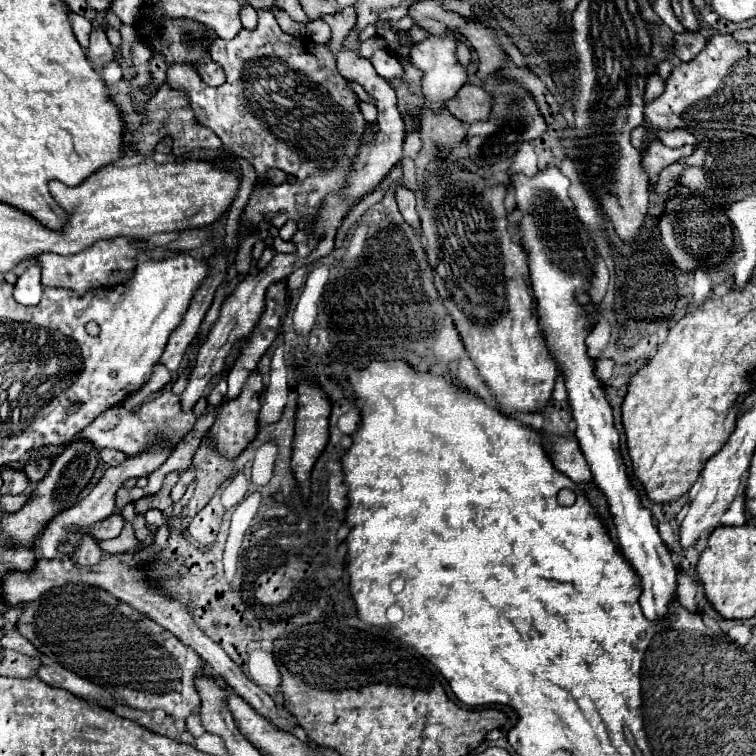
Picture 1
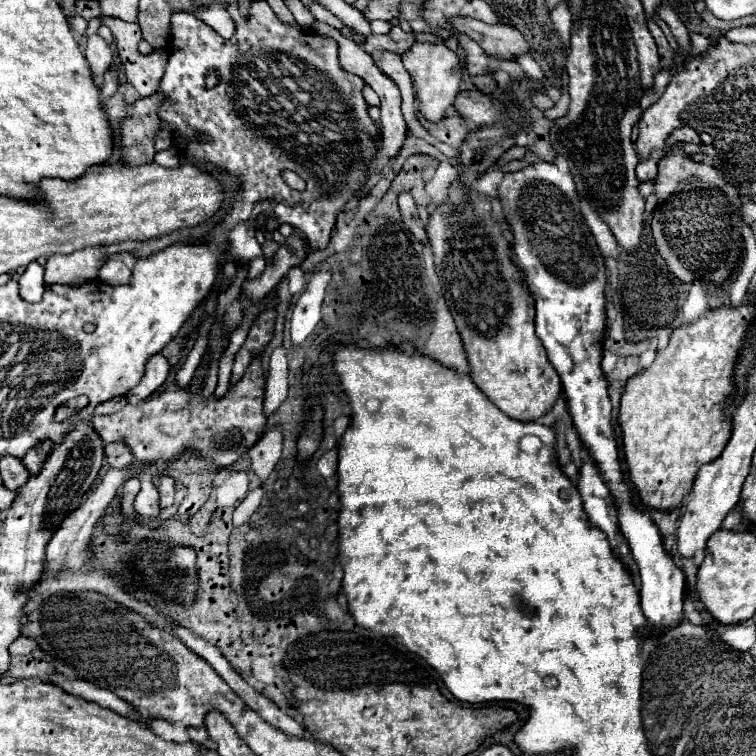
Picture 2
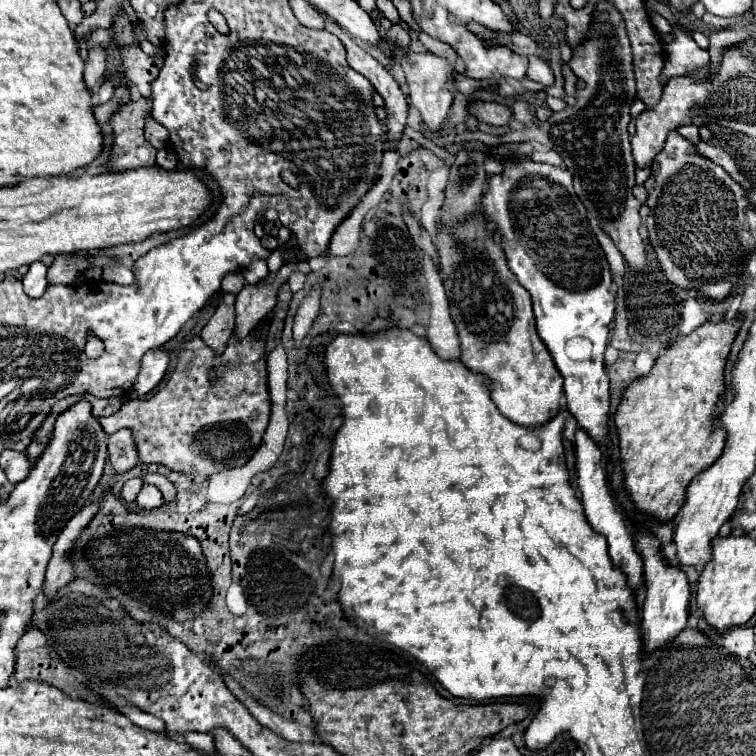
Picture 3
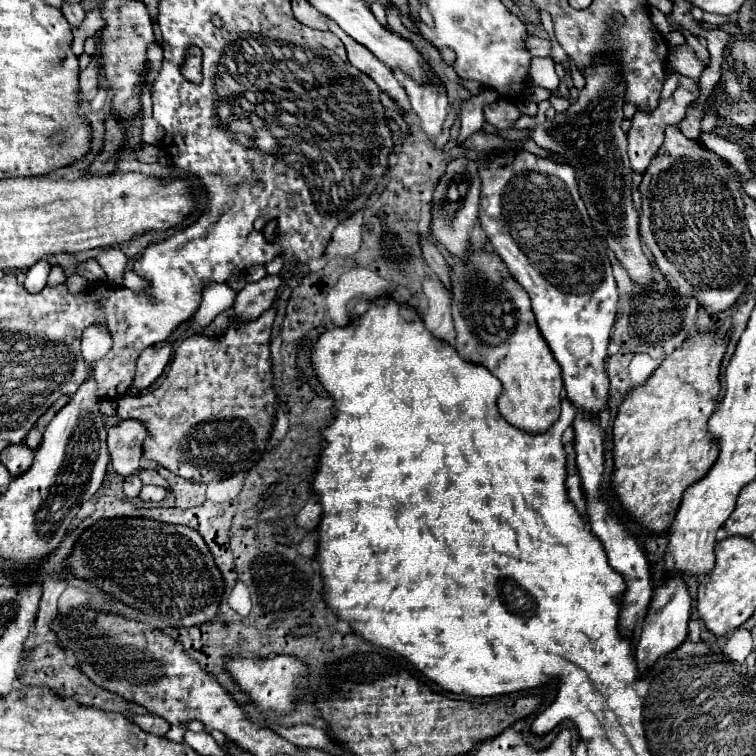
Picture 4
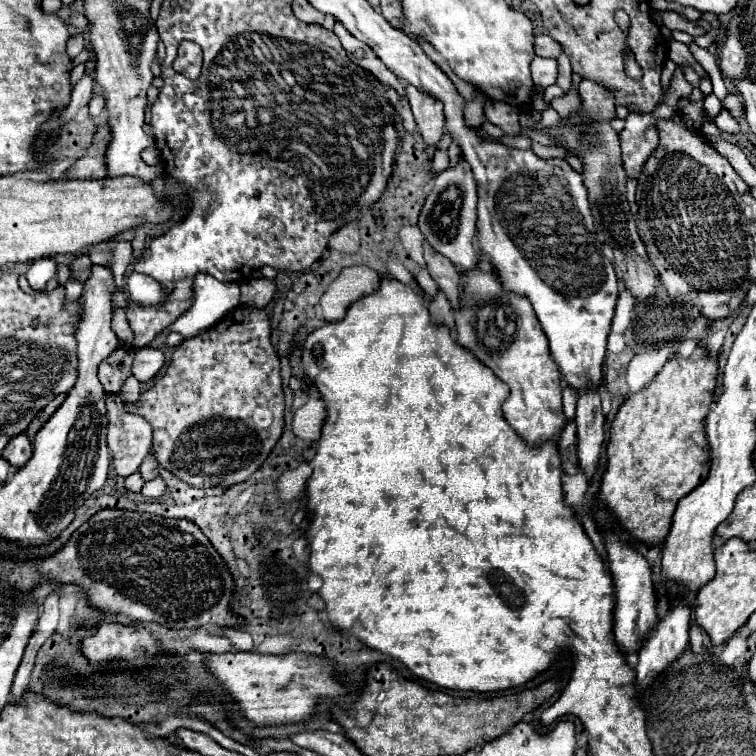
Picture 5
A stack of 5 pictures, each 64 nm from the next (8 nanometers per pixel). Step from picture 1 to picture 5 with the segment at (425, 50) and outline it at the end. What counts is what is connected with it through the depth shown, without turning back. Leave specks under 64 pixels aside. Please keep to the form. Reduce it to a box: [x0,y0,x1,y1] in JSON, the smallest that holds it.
[406,86,444,146]

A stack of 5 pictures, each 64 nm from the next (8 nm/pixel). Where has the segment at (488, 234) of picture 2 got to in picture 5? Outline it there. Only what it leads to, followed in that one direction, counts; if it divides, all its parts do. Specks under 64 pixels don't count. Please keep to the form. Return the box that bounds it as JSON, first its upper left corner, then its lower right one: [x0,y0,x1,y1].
[456,272,566,446]

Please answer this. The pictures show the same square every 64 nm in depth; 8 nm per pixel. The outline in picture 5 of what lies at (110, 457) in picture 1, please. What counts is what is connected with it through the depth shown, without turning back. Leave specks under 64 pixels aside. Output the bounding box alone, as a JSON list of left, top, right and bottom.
[106,394,152,478]

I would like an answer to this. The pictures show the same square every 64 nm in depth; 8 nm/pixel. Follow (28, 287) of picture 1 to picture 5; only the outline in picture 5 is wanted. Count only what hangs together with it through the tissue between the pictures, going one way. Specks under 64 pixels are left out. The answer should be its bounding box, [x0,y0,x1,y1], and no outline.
[26,258,58,290]

